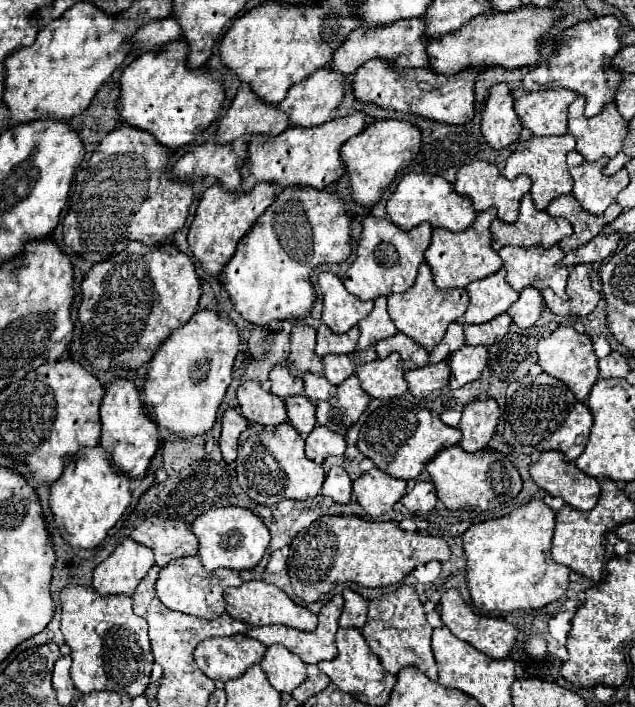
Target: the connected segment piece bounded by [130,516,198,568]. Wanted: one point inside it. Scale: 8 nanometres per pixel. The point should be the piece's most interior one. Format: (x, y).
(169, 539)

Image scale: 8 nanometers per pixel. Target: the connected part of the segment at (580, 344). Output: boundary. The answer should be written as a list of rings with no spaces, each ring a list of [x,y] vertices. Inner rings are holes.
[[[558,326],[550,336],[540,338],[536,344],[536,356],[542,370],[558,380],[562,380],[578,398],[578,402],[584,402],[592,390],[592,386],[598,380],[598,358],[592,348],[592,340],[586,334],[576,332],[572,326]]]

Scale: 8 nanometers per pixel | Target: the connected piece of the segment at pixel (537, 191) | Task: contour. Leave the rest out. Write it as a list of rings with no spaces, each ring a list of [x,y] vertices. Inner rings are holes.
[[[562,134],[562,136],[548,136],[548,138],[530,138],[526,142],[520,142],[518,148],[510,154],[510,158],[506,160],[506,166],[504,166],[504,176],[510,180],[510,178],[516,178],[520,174],[526,174],[530,176],[532,180],[532,200],[534,200],[534,206],[536,210],[546,210],[548,204],[558,198],[558,196],[564,196],[564,194],[570,194],[572,190],[572,178],[570,178],[570,172],[568,172],[568,166],[566,166],[566,154],[570,150],[574,150],[576,142],[574,142],[574,136],[570,134]]]

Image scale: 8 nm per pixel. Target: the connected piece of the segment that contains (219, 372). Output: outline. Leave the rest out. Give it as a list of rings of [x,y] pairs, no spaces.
[[[210,310],[196,312],[190,322],[170,334],[146,366],[144,406],[152,420],[178,440],[208,434],[216,422],[216,412],[224,400],[226,388],[232,382],[238,344],[240,336],[236,326]]]

